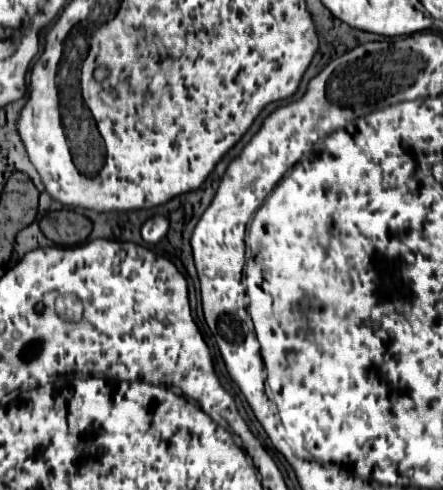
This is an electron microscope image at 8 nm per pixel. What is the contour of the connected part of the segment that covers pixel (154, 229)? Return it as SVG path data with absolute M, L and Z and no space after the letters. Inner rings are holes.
M153 216L143 224L141 234L145 242L157 244L167 234L167 230L169 230L169 220L165 216Z

